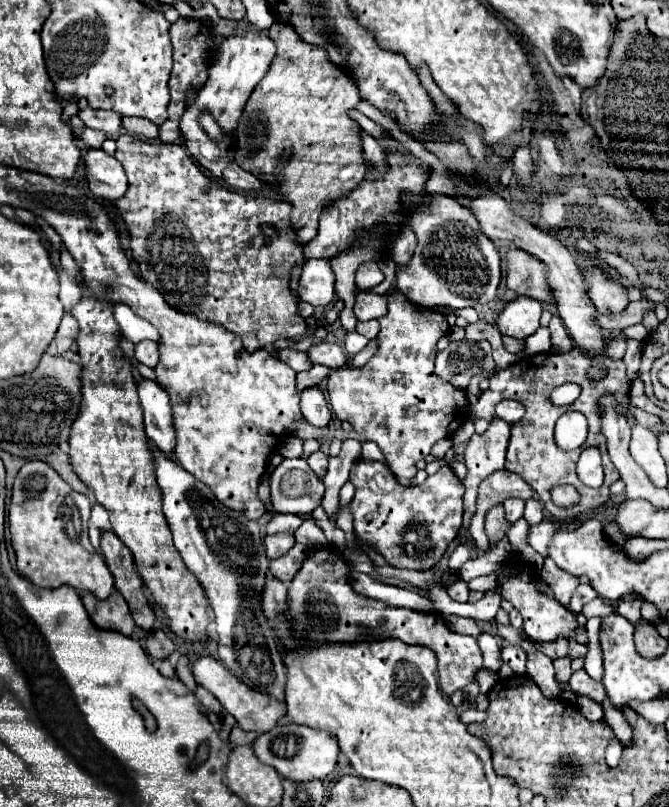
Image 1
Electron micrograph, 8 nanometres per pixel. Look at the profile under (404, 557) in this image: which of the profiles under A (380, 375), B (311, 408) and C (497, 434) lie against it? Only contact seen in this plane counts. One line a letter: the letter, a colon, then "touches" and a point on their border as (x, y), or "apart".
A: touches (395, 477)
B: apart
C: touches (460, 525)

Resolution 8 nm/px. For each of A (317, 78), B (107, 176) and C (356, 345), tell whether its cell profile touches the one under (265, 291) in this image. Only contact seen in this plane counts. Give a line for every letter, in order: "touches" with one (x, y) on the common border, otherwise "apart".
A: touches (290, 223)
B: touches (126, 178)
C: apart

